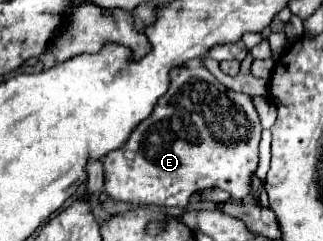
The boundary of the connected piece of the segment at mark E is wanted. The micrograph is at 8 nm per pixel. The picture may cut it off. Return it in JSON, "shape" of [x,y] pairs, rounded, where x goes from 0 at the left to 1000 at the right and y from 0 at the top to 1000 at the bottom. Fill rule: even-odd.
{"shape":[[[570,278],[539,295],[526,369],[483,427],[464,494],[440,502],[396,577],[396,602],[347,627],[316,660],[322,685],[322,793],[353,834],[396,834],[415,851],[489,851],[557,859],[582,851],[582,826],[607,793],[681,776],[706,793],[731,834],[749,834],[774,801],[780,726],[799,701],[799,593],[805,593],[805,485],[762,386],[700,369],[638,278]]]}

